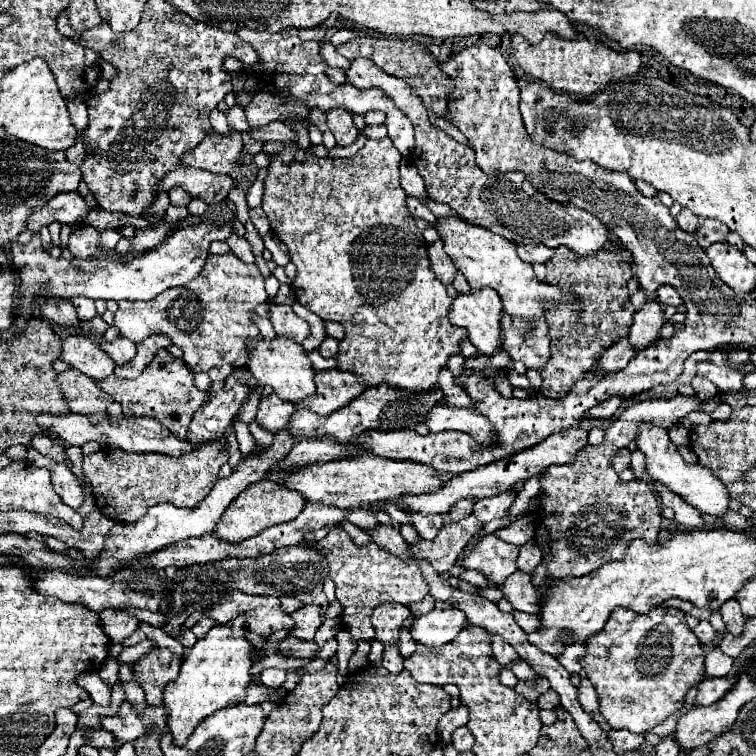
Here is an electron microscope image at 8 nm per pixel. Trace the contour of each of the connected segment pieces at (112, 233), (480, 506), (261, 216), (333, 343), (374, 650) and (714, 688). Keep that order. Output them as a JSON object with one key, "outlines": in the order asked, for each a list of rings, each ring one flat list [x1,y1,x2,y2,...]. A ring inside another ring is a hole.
{"outlines":[[[104,230,104,232,100,232,100,238,102,238,100,248,102,248,104,252,110,252,110,250,116,248,116,244,118,244,118,240,120,240,120,232,118,232,118,230]],[[516,490,502,492,502,494,498,494,498,496,480,500,480,502,474,506,474,516,476,516,480,522,490,522,490,520,494,520,494,518,502,518,504,514,510,512,510,506,514,504,514,500,516,500]],[[260,206,258,208,250,208,250,220,256,226,256,230,258,230,260,236,264,236,264,234,270,232,270,222,268,222,268,218,266,218,266,214,264,214,264,210]],[[326,338,322,344,320,344,320,354,324,356,324,358,334,358,336,354,338,354,338,340,334,340,334,338]],[[374,640,368,656,369,663,374,664,374,666,381,666,383,651,384,648,382,644,378,640]],[[738,674,724,676,724,678,708,678,700,684,698,694,696,694,696,704,698,706,710,706,718,702,734,684,738,682]]]}

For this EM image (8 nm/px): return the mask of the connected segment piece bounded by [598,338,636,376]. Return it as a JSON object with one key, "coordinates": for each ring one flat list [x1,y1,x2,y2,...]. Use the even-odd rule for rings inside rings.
{"coordinates":[[626,338,618,340,602,354,602,358,598,360,598,366,600,366,598,370,602,370,604,376,614,374,616,370,624,368,630,362,630,358,634,358,634,356,636,356,636,352,634,352,634,348,630,348,630,344,626,344]]}

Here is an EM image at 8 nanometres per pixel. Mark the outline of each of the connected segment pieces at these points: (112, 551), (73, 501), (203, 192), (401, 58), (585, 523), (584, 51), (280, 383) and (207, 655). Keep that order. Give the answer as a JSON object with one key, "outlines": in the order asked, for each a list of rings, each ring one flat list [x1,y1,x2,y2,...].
{"outlines":[[[286,428,282,432,276,432,274,434,274,444,264,448,264,450,258,450,258,454,250,454,228,478,222,478,222,480,216,480,214,488,210,490,210,494,192,510,186,510,186,508,176,508,172,504,156,504,152,506,146,516,134,524,120,524,116,522,114,528,108,532,106,536,106,544,102,548,102,552,98,554,98,558,94,560,86,560,86,566,92,570,92,574,100,576,100,578,108,578,112,576,112,572,120,570,122,564,128,564,130,560,134,560,134,556,144,556,144,554,150,554,150,552,158,552,170,544,176,544,176,542,182,542,182,540,188,540,188,538,200,538,208,532,214,532,222,512,228,508,228,504,242,492,246,490,250,484,262,480,270,468,274,464,278,464,280,460,286,458,286,452,290,452,290,448,294,446,296,438,290,436,290,432,286,432]],[[28,446,28,462,36,464,36,466,44,466,50,470,52,474,52,486,56,490,56,494,60,496,60,500,70,506,72,510,80,510,82,500,84,500,84,490,78,484,76,476,68,470,66,464,58,464,48,456,42,456,38,450,34,450,32,446]],[[176,168,160,182,158,190,168,192,174,186,182,186,190,192,192,198,202,198,208,204,216,204,220,200,226,200,228,192,234,188,234,180,232,176,210,174,192,168]],[[358,36,346,44,340,44,338,54,348,58,350,62,364,56,370,58,376,66,380,66,386,74,402,78,410,82,416,90,416,94,424,100,424,106,434,112,436,116,446,116,448,114,448,98,450,92,454,92,454,80,446,78,446,74,440,70,440,62,426,50,422,42,414,40,400,40,400,38,376,38,376,36]],[[674,396,670,400,656,398,656,400,644,400,638,404,632,404,626,408,618,420,612,422,612,426,606,430,602,444,598,446,586,446,576,452,574,462,562,464,562,466,550,466,544,476,540,478,542,482,542,500,538,504,538,510,532,514,536,522,536,544,540,546,544,558,542,562,548,566,548,574,552,578,574,578,574,576,584,576,594,572,606,562,622,560,626,554,626,548,630,540,642,538,648,544,658,544,658,532,660,532,660,504,654,496,652,484,650,482,620,482,618,474,612,468,612,456,620,448,626,448,636,436,638,436,638,424,640,422,650,422,656,426,670,428,678,424,688,412,696,410,700,406,700,400,696,396]],[[518,34,512,36,512,54,516,62,528,72,530,76,546,82,550,88,558,92,570,92,580,96,592,96,604,86,604,84,618,82,626,76,632,76,640,68,640,52,628,50,618,52,608,48,600,42,590,40,562,40,560,36,546,36,538,44,530,44]],[[276,334,272,340,264,340,264,338,250,340,248,350,250,350,250,356,248,356,246,368,252,372,254,378,258,378,262,386,272,386,280,398,290,402,300,402,302,398,314,394,316,390,314,368,300,344,294,344,294,340]],[[236,618,224,626,212,626,208,636,198,640,186,654,180,674,174,682,164,688,164,706,166,706,166,728,172,734,176,746,184,746,186,738,194,732,198,722,206,716,240,704,246,698,246,688,250,684,250,650,252,644,244,638,246,626,244,618]]]}

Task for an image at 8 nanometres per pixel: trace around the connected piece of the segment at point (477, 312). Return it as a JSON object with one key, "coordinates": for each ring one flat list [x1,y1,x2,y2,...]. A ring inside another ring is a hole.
{"coordinates":[[490,288,458,292,448,312,450,322,468,332,468,340,482,352,492,354,500,348,502,302]]}

